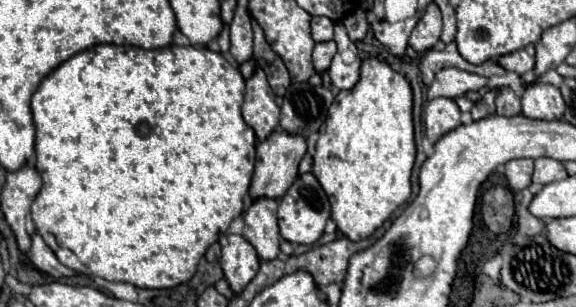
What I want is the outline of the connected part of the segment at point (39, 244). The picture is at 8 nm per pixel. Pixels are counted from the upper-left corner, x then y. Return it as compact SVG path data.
M38 232L32 234L32 246L28 250L28 258L32 260L32 264L38 270L42 270L42 272L46 272L46 274L50 274L54 278L62 278L62 276L72 276L74 274L70 268L66 268L64 264L60 264L56 260L54 252L44 244L44 240L42 240L42 236Z

